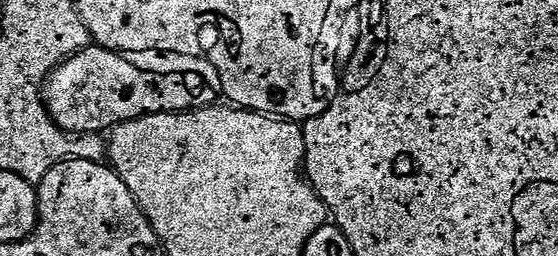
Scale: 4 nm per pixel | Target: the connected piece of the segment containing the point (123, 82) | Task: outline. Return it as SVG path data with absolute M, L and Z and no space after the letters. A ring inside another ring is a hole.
M90 45L85 51L65 59L44 82L44 105L62 130L75 135L104 133L117 124L143 115L163 115L193 110L192 91L187 78L163 75L135 67L131 58L118 51Z

